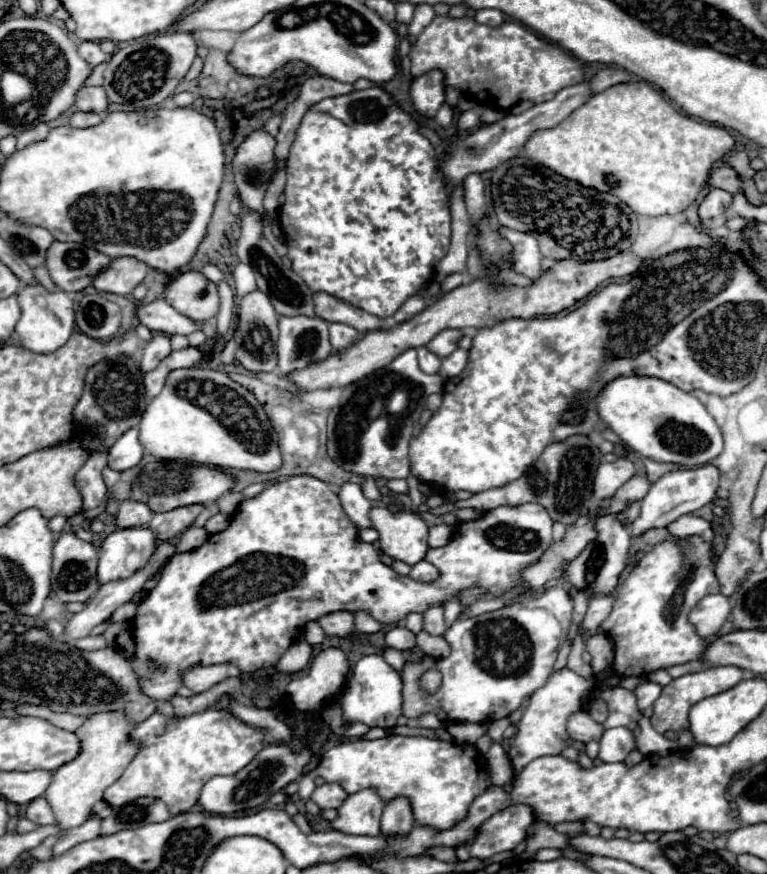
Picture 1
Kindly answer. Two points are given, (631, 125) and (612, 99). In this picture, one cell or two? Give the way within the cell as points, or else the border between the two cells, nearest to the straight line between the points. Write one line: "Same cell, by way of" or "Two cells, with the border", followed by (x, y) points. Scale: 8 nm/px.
Same cell, by way of (623, 119)

